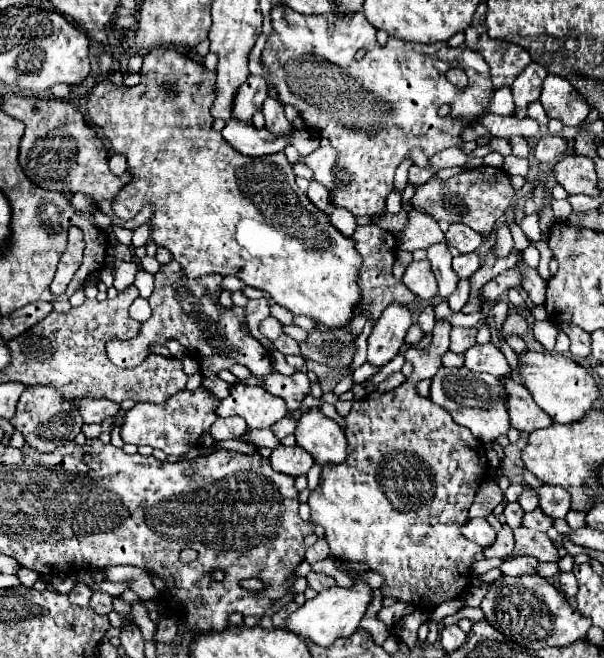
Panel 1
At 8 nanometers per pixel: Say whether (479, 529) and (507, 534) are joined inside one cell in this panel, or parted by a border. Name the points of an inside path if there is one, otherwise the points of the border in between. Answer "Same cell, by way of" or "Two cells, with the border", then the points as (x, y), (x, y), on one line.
Two cells, with the border (484, 550), (487, 549), (487, 547), (492, 547), (493, 543), (496, 543), (496, 532)

